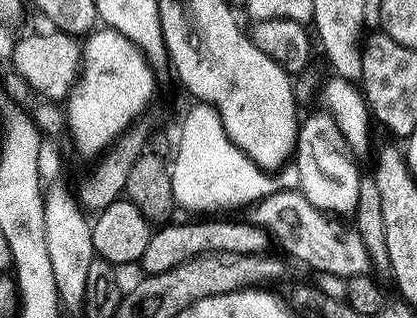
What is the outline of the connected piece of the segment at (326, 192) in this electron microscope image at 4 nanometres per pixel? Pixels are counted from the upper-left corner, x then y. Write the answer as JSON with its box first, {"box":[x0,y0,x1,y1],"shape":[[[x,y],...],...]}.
{"box":[294,111,363,217],"shape":[[[325,111],[310,116],[301,122],[298,133],[297,149],[295,151],[294,166],[298,171],[299,190],[306,199],[320,211],[334,217],[350,217],[356,211],[356,206],[360,199],[360,185],[362,184],[363,174],[360,173],[355,158],[340,132],[340,127],[331,115]]]}

